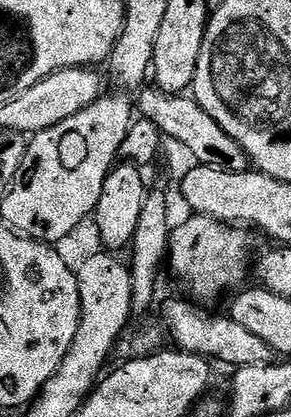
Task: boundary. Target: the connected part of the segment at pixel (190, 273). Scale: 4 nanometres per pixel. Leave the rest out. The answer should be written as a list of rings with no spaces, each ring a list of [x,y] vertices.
[[[189,216],[169,235],[168,269],[170,266],[174,276],[189,289],[188,297],[194,303],[217,302],[224,294],[240,291],[248,283],[245,281],[249,274],[251,278],[251,267],[255,262],[252,236],[248,229],[236,224],[221,222],[217,218]]]

